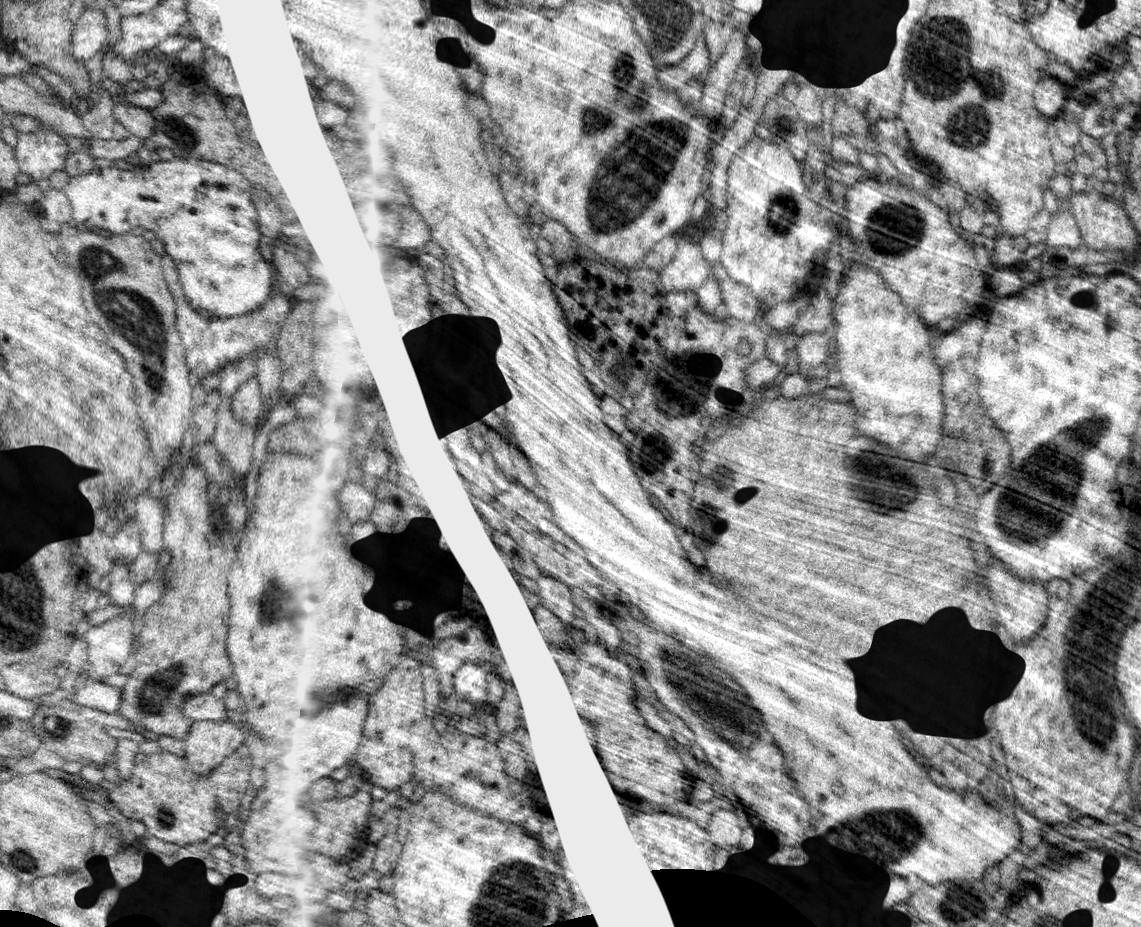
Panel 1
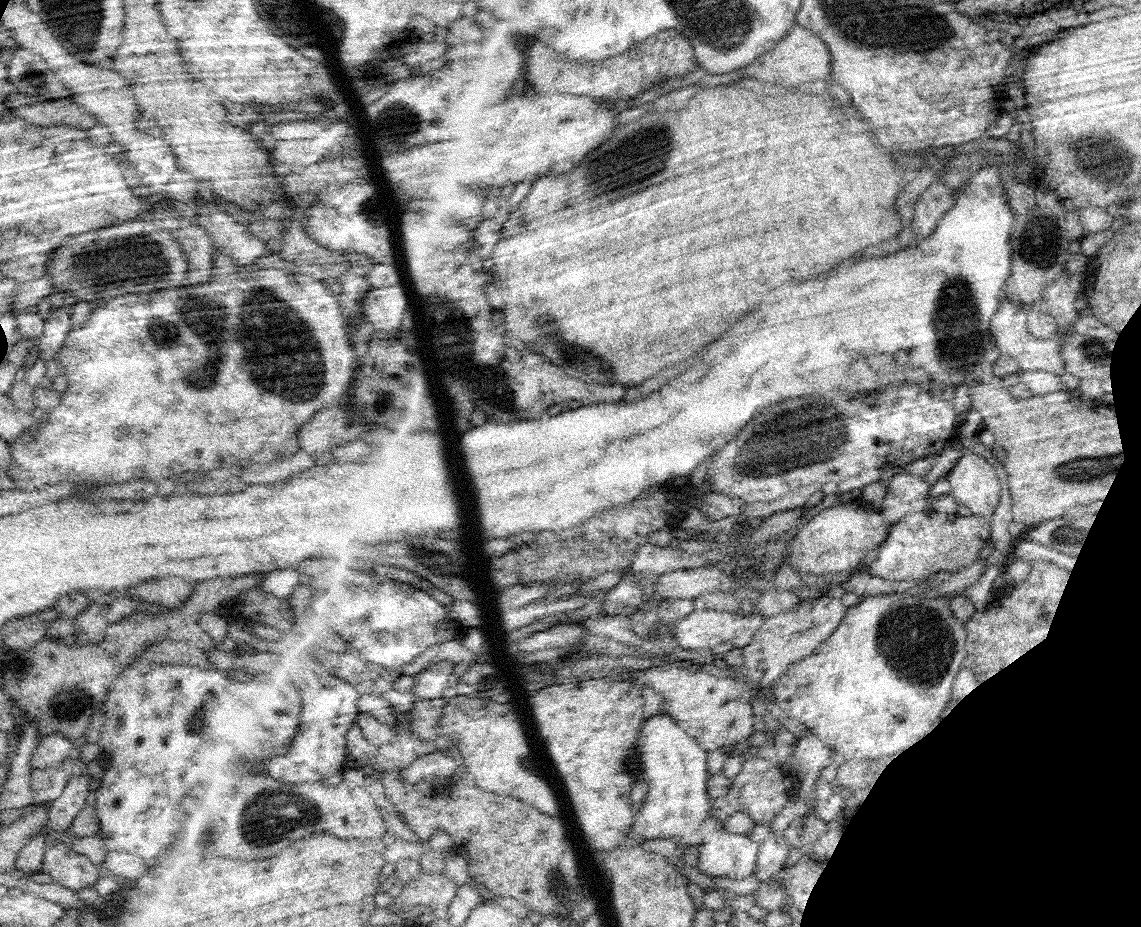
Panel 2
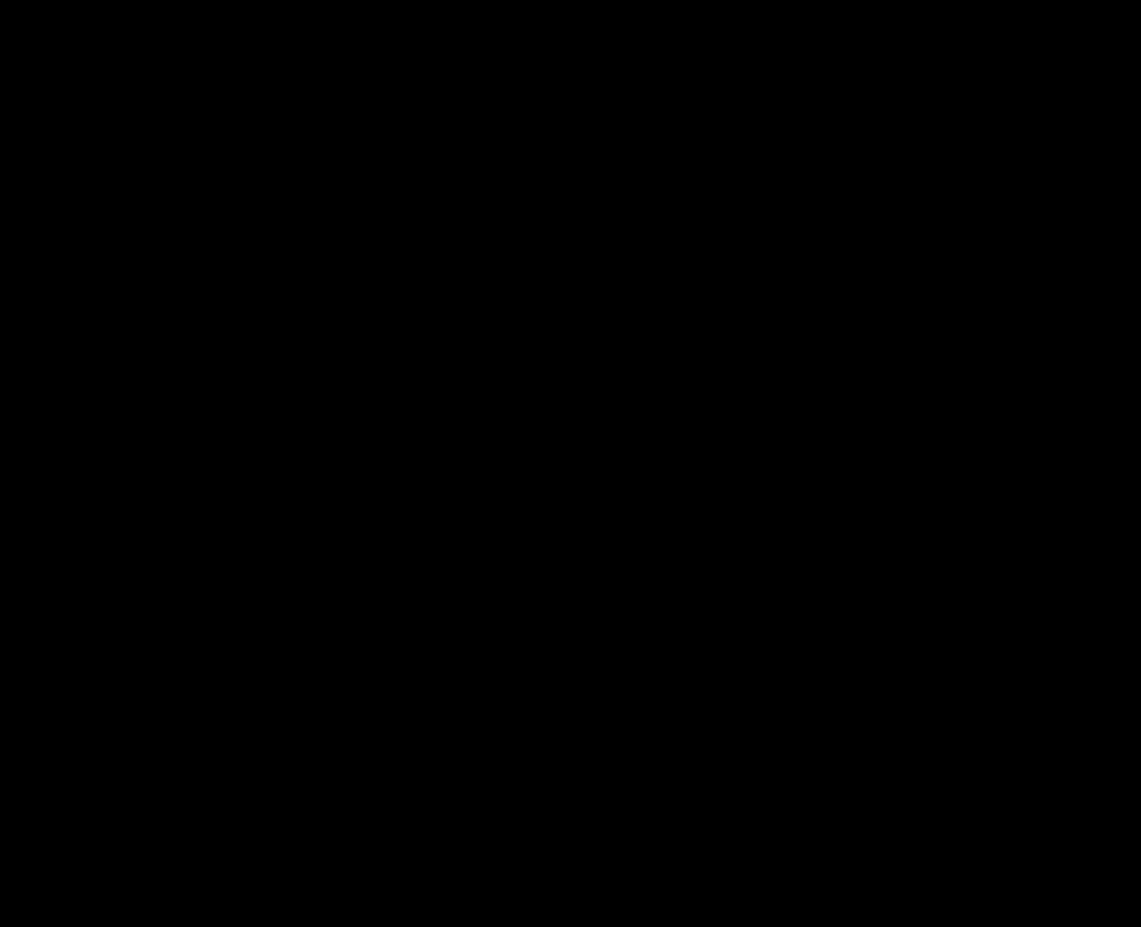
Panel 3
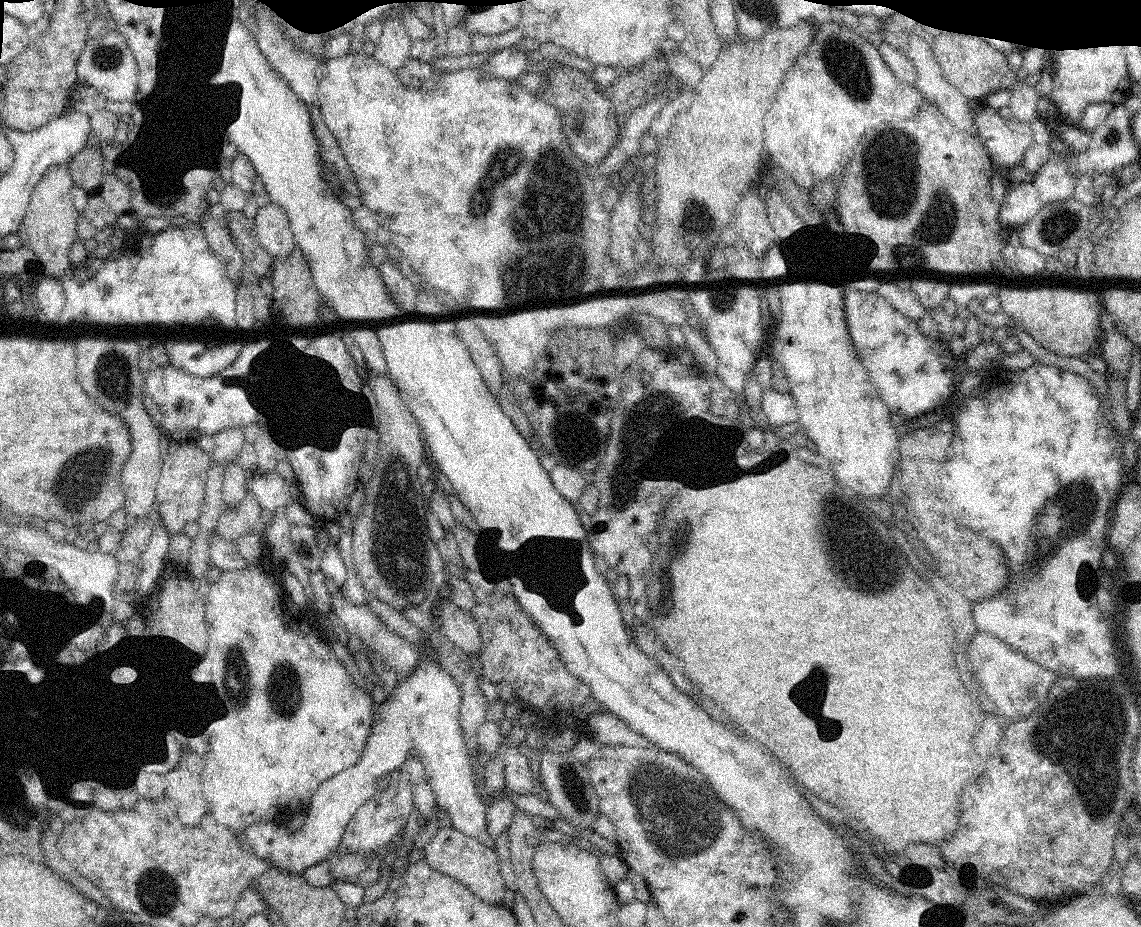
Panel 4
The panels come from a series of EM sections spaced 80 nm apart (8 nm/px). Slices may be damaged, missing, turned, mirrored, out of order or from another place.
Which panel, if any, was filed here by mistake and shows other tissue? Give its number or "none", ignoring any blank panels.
none

